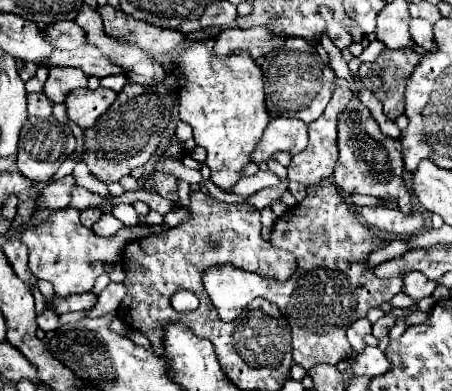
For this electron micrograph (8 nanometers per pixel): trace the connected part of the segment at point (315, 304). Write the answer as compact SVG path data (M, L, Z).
M322 180L306 188L306 198L296 207L307 207L304 215L293 214L293 209L281 217L272 228L272 246L295 252L302 251L302 260L296 256L296 272L290 280L280 282L274 278L264 278L254 272L234 268L230 264L212 266L202 274L204 288L224 322L232 322L238 314L257 297L266 298L278 304L280 312L288 318L292 328L292 354L294 364L302 366L306 372L316 364L338 364L340 360L352 358L352 346L346 338L346 328L364 318L372 306L380 306L394 294L404 290L402 276L396 278L376 278L374 270L368 268L370 252L378 250L384 236L378 236L372 228L362 224L344 200L340 190L332 180Z

